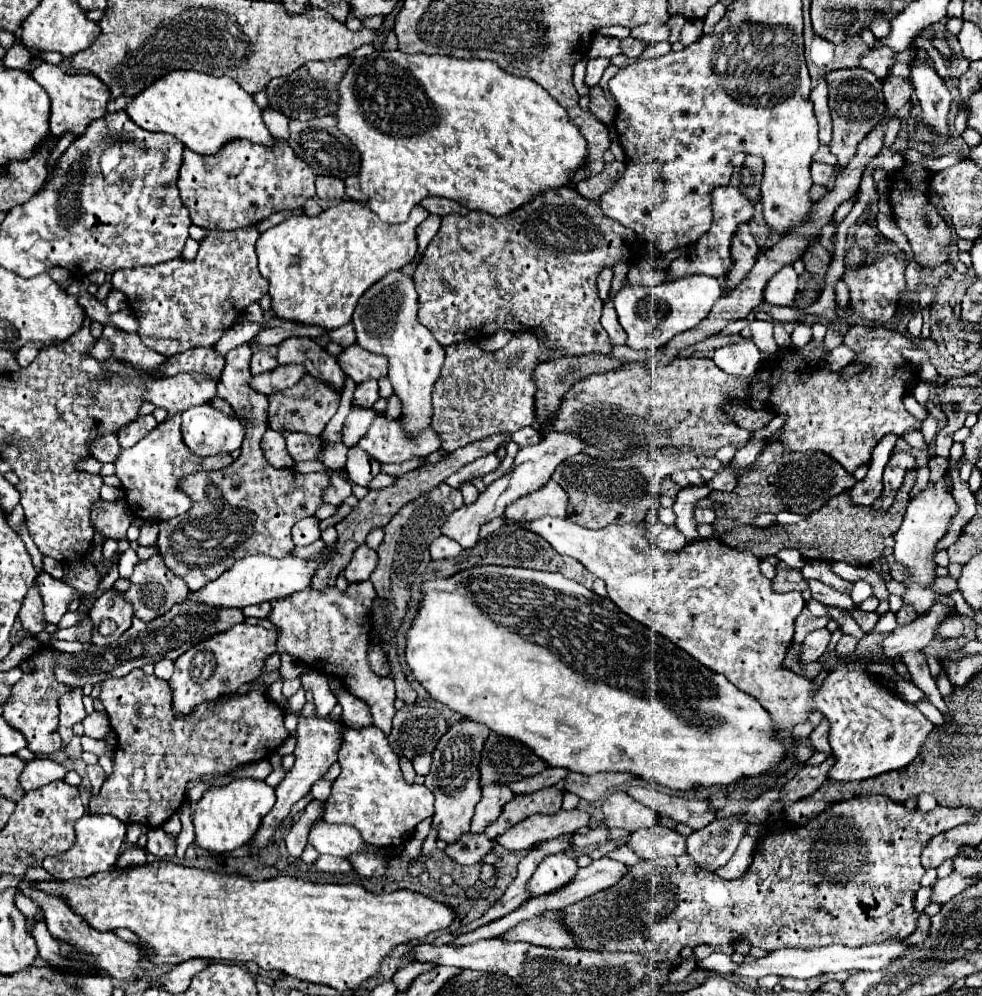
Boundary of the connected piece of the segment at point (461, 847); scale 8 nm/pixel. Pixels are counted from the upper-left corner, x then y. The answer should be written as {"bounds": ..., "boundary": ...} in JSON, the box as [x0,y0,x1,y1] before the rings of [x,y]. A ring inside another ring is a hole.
{"bounds":[445,834,493,866],"boundary":[[[467,834],[465,838],[461,838],[461,842],[453,844],[453,846],[447,846],[445,848],[445,854],[449,858],[453,858],[455,862],[459,864],[465,864],[465,866],[471,866],[475,862],[481,862],[481,858],[493,848],[493,842],[485,836],[485,834]]]}

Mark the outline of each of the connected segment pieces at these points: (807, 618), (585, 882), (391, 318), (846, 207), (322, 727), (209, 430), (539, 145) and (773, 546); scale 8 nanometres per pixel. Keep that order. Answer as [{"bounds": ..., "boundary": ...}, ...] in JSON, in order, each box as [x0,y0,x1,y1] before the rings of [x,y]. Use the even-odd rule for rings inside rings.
[{"bounds":[793,608,831,644],"boundary":[[[803,608],[803,612],[797,616],[797,622],[795,622],[795,636],[793,636],[793,644],[801,644],[805,634],[813,632],[813,630],[819,630],[819,628],[825,628],[827,622],[831,618],[829,616],[811,616],[811,612],[807,608]]]},{"bounds":[453,856,629,944],"boundary":[[[607,856],[597,858],[597,860],[593,860],[587,868],[579,868],[577,876],[573,878],[573,882],[571,882],[569,886],[565,886],[563,890],[557,890],[555,894],[547,894],[547,896],[541,896],[541,898],[527,900],[523,906],[519,906],[515,912],[507,914],[505,918],[499,918],[499,920],[495,920],[495,922],[491,922],[491,924],[485,924],[485,926],[481,926],[481,928],[477,928],[475,932],[463,934],[463,936],[455,938],[453,942],[465,944],[465,942],[477,942],[477,940],[485,940],[485,938],[495,938],[495,936],[499,936],[499,934],[511,930],[515,924],[519,924],[519,922],[523,922],[523,920],[529,920],[529,918],[537,916],[537,914],[543,914],[545,910],[561,910],[561,908],[571,906],[571,904],[579,902],[579,900],[583,900],[583,898],[587,898],[587,896],[591,896],[591,894],[597,894],[597,892],[601,892],[601,890],[607,890],[607,888],[615,886],[627,872],[629,872],[629,866],[625,866],[623,862],[611,860],[611,858],[607,858]]]},{"bounds":[353,270,445,436],"boundary":[[[397,270],[397,274],[387,274],[381,282],[373,284],[357,304],[353,326],[361,348],[389,358],[389,380],[393,394],[401,402],[403,430],[409,436],[419,434],[433,418],[431,392],[439,378],[445,352],[429,330],[417,322],[417,292],[413,280],[403,270]]]},{"bounds":[833,194,858,234],"boundary":[[[856,194],[851,199],[845,201],[842,205],[840,205],[840,207],[834,212],[833,224],[835,226],[835,234],[838,226],[842,222],[842,220],[849,214],[849,212],[852,210],[853,206],[857,201],[858,201],[858,196]]]},{"bounds":[249,712,343,848],"boundary":[[[295,712],[295,714],[297,714],[297,720],[299,720],[299,724],[297,724],[297,748],[293,752],[295,754],[295,764],[285,774],[283,782],[275,788],[277,802],[275,802],[273,810],[263,818],[261,830],[255,834],[253,842],[249,844],[253,848],[265,848],[269,844],[269,840],[273,838],[273,834],[277,830],[277,824],[289,814],[291,806],[295,802],[299,802],[305,794],[309,794],[311,786],[331,768],[331,764],[337,762],[337,752],[339,752],[339,746],[341,746],[341,740],[343,740],[341,738],[341,728],[343,728],[341,724],[343,724],[343,720],[341,718],[333,720],[331,716],[325,716],[325,718],[313,718],[311,716],[311,718],[307,718],[307,716],[299,714],[299,712]]]},{"bounds":[181,404,245,456],"boundary":[[[201,404],[185,410],[181,420],[183,442],[197,456],[231,454],[241,448],[245,424],[235,414],[225,416],[211,404]]]},{"bounds":[337,50,589,224],"boundary":[[[399,50],[373,54],[369,58],[355,58],[353,64],[347,68],[341,84],[339,84],[339,110],[337,110],[339,130],[347,134],[353,144],[361,152],[361,190],[369,196],[369,208],[387,224],[403,224],[411,210],[427,196],[441,196],[459,202],[469,210],[487,212],[491,216],[507,216],[513,210],[525,206],[531,198],[537,198],[545,190],[559,190],[563,186],[573,186],[573,176],[577,170],[589,162],[587,142],[577,130],[577,126],[569,120],[567,110],[555,102],[537,82],[521,76],[507,74],[495,62],[489,60],[459,60],[459,58],[441,58],[441,56],[427,56],[427,54],[401,54]]]},{"bounds":[721,470,917,566],"boundary":[[[909,470],[905,474],[905,482],[901,490],[897,492],[895,504],[889,512],[875,512],[867,506],[855,506],[849,500],[849,490],[845,494],[839,494],[837,498],[829,500],[821,510],[813,512],[805,522],[793,524],[793,526],[769,526],[769,528],[755,528],[755,526],[737,526],[737,530],[731,530],[721,538],[723,544],[731,548],[745,548],[757,558],[765,558],[771,554],[777,554],[783,548],[797,548],[803,558],[807,560],[825,560],[825,562],[837,562],[843,560],[851,566],[869,566],[881,552],[883,552],[883,540],[887,536],[893,536],[893,532],[899,528],[899,522],[903,518],[903,506],[909,500],[909,492],[915,486],[917,472]]]}]

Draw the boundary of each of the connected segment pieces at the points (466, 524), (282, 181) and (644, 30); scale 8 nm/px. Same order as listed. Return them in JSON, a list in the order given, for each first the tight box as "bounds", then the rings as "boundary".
[{"bounds":[441,430,587,548],"boundary":[[[549,430],[545,434],[545,438],[535,444],[535,446],[529,446],[529,448],[523,448],[519,450],[511,470],[491,482],[487,486],[487,490],[483,494],[479,494],[479,498],[473,502],[473,504],[463,504],[459,510],[455,510],[447,520],[445,524],[441,526],[441,534],[447,536],[447,538],[453,538],[455,542],[459,542],[463,548],[473,548],[477,544],[477,538],[479,538],[479,528],[487,522],[491,522],[493,518],[497,516],[503,516],[503,510],[509,502],[515,502],[515,498],[521,498],[529,492],[535,492],[539,490],[541,486],[545,486],[545,482],[549,482],[553,470],[569,456],[575,456],[579,452],[583,452],[583,448],[587,448],[587,442],[581,440],[577,434],[571,434],[571,432],[555,432],[555,430]]]},{"bounds":[179,142,315,230],"boundary":[[[231,142],[221,148],[217,156],[183,152],[183,166],[179,170],[179,192],[181,202],[191,212],[195,226],[205,230],[237,230],[243,226],[253,226],[279,210],[295,210],[305,204],[305,200],[315,198],[315,174],[313,170],[293,154],[287,142],[275,142],[275,150],[267,152],[253,142]]]},{"bounds":[631,24,669,44],"boundary":[[[661,24],[661,26],[637,26],[631,30],[631,36],[637,38],[637,40],[643,40],[647,44],[657,44],[657,42],[663,42],[669,38],[669,28],[667,24]]]}]

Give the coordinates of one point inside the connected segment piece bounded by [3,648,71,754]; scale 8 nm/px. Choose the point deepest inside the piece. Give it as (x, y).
(33, 709)

